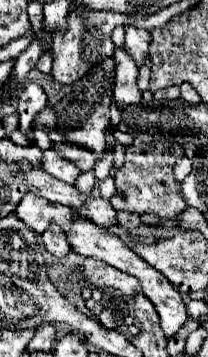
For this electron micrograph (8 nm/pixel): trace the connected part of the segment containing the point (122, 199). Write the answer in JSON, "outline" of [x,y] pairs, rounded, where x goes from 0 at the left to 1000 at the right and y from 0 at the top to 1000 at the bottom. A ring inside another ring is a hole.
{"outline":[[[663,403],[615,409],[606,454],[548,499],[558,549],[529,555],[538,583],[596,588],[596,594],[654,594],[654,599],[750,599],[769,611],[846,611],[885,588],[904,588],[904,571],[865,532],[865,510],[837,499],[837,459],[846,459],[865,426],[875,420],[837,403],[798,403],[779,431],[692,426],[683,409],[663,409]]]}

